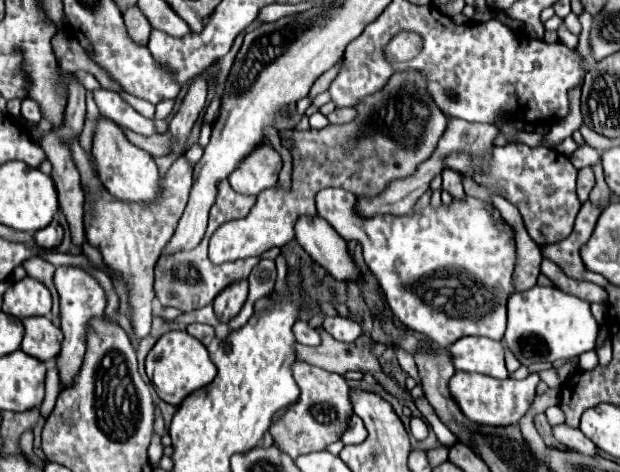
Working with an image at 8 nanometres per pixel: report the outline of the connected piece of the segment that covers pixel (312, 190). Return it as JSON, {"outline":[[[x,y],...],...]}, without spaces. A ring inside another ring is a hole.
{"outline":[[[395,72],[383,92],[367,96],[355,110],[357,116],[349,124],[329,124],[323,130],[279,130],[281,140],[291,142],[291,188],[285,190],[277,182],[275,188],[267,188],[257,196],[257,204],[245,218],[223,224],[209,242],[209,260],[213,264],[261,256],[273,246],[281,248],[291,242],[295,222],[301,216],[317,216],[315,194],[323,188],[343,188],[355,196],[377,196],[391,180],[411,176],[433,154],[447,126],[445,114],[427,96],[427,84],[423,84],[419,72]]]}

